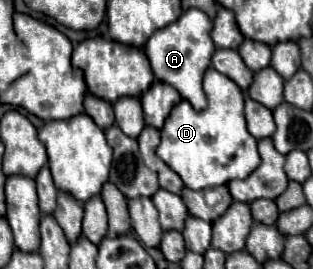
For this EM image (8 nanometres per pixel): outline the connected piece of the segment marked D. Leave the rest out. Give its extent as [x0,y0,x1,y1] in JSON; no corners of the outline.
[157,67,261,191]

